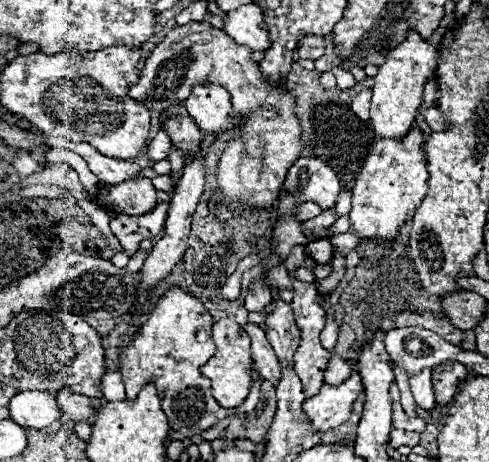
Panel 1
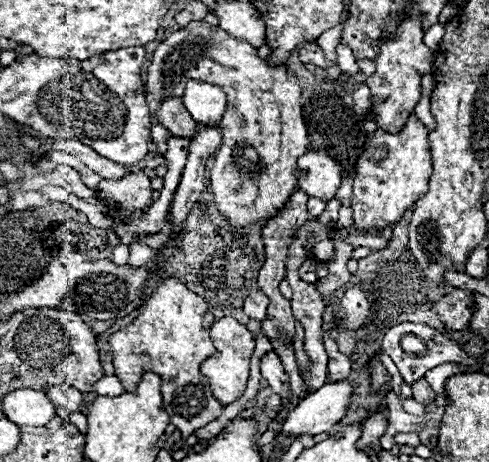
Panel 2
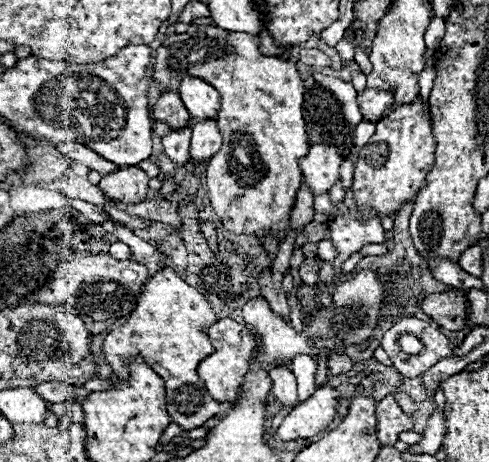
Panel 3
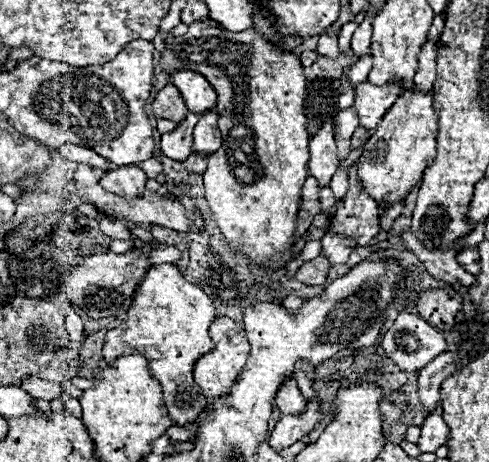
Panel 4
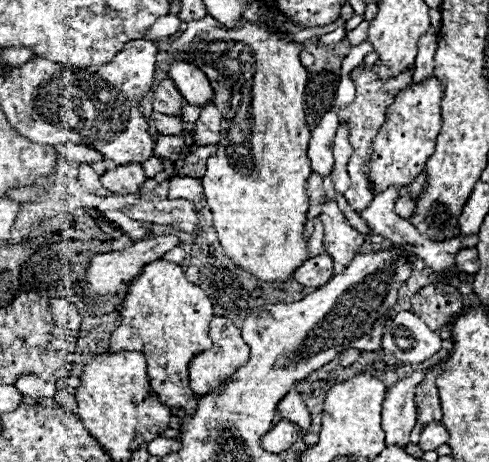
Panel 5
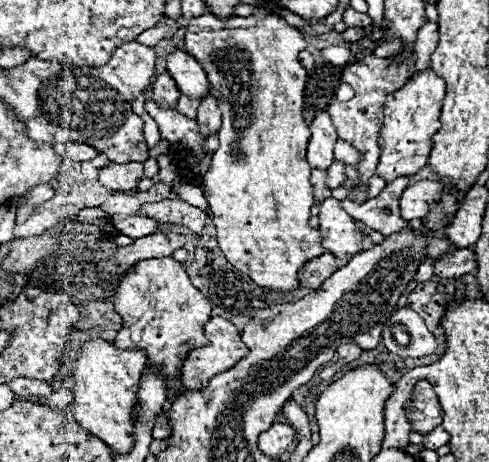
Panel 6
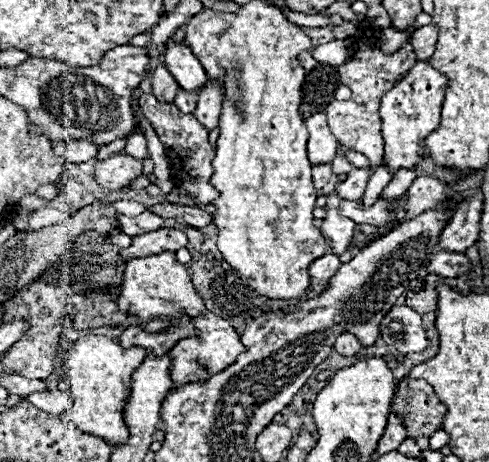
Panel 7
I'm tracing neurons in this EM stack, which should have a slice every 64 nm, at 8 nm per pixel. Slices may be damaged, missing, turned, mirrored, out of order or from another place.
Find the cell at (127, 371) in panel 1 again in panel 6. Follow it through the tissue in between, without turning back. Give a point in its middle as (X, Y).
(162, 313)

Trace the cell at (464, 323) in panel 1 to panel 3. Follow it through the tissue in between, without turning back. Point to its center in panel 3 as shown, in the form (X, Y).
(450, 309)

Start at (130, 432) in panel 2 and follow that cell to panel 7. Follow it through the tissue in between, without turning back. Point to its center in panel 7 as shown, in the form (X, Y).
(100, 373)

